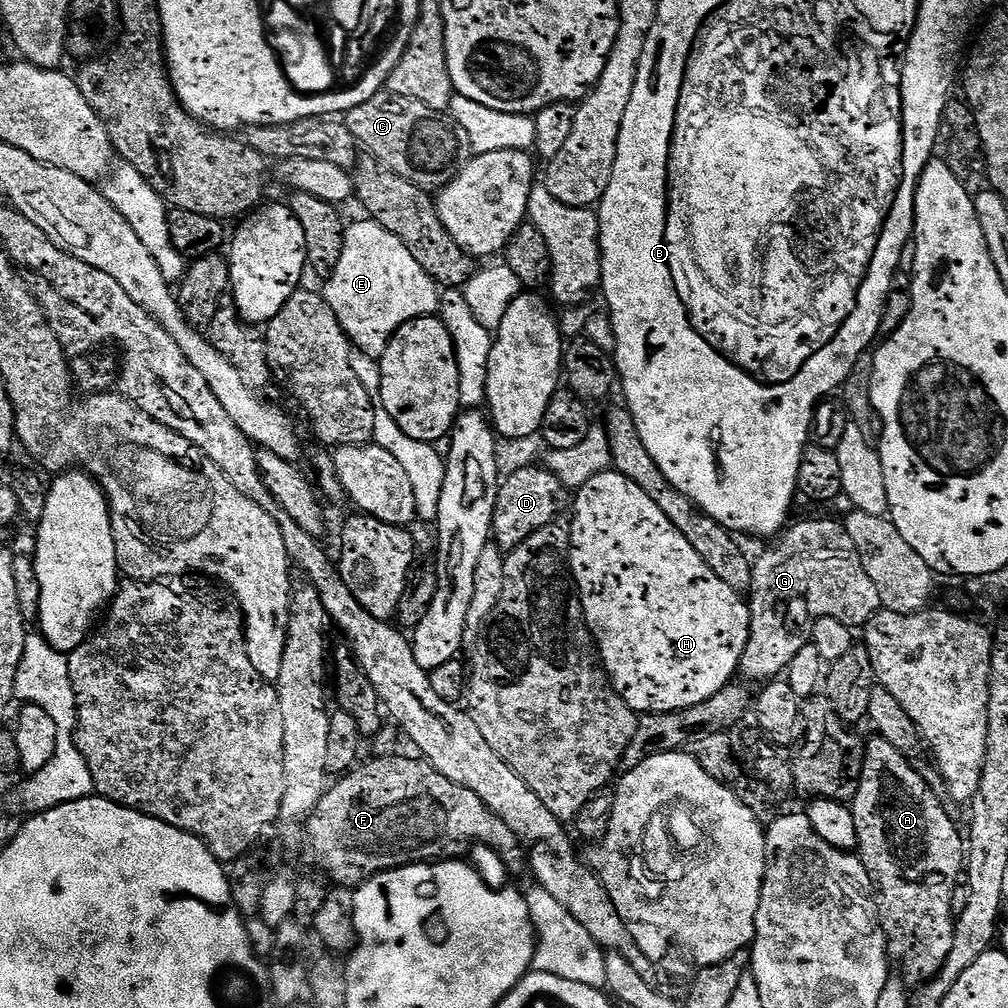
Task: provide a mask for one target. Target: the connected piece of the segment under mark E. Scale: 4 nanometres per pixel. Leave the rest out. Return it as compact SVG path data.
M370 219L358 225L345 227L345 245L342 247L342 256L332 275L325 279L322 295L330 306L330 310L334 310L353 349L379 361L390 338L402 325L419 316L431 316L441 311L439 291L441 292L441 289L436 281L430 274L426 274L426 270L422 270L422 266L418 266L414 254L406 250L404 243L394 234L390 234L390 230L383 228L377 220Z

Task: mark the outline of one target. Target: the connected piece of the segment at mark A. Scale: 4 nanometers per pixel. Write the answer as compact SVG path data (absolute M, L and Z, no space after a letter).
M873 735L871 739L872 741L869 739L867 743L865 743L864 765L862 766L862 774L860 775L860 785L856 791L856 796L850 801L852 817L854 818L854 830L858 830L856 848L858 849L860 861L866 866L868 877L872 879L876 911L880 918L880 927L884 929L884 938L888 942L888 955L891 963L895 965L895 967L896 964L900 967L901 973L899 972L899 975L902 977L905 985L913 986L912 984L916 984L915 986L923 986L939 975L954 940L956 917L952 915L952 902L954 900L954 890L958 887L958 881L961 879L964 870L966 844L962 839L961 829L960 832L956 829L955 822L948 817L947 810L940 805L941 797L925 782L920 771L890 742L886 742L886 738Z

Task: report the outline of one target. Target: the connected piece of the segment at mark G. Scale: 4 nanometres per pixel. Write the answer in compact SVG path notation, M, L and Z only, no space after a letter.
M837 519L794 524L785 527L777 544L755 557L752 565L752 586L746 600L752 609L750 638L738 669L748 682L767 682L787 673L798 650L809 644L817 620L832 617L842 624L863 626L881 611L878 589L870 582L843 523Z

